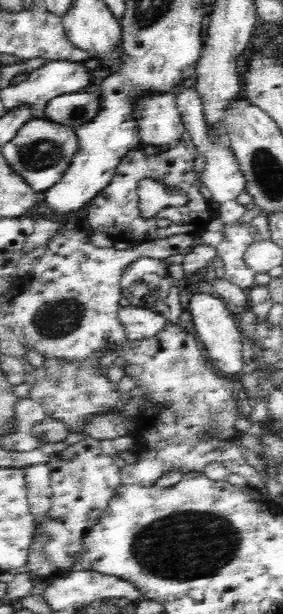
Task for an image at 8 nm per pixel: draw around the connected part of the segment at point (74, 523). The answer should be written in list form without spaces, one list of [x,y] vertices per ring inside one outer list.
[[[82,438],[80,442],[67,446],[57,456],[46,463],[51,470],[52,510],[46,522],[46,529],[51,538],[45,550],[51,555],[53,562],[60,568],[72,570],[76,550],[80,548],[80,540],[86,530],[98,519],[112,498],[116,487],[120,486],[120,468],[110,456],[102,452],[100,441],[94,438]]]

